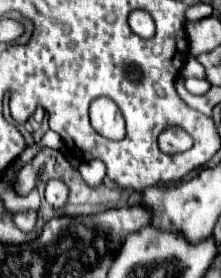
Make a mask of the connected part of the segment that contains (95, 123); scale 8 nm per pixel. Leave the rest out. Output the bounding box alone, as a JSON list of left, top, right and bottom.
[89,98,125,140]

